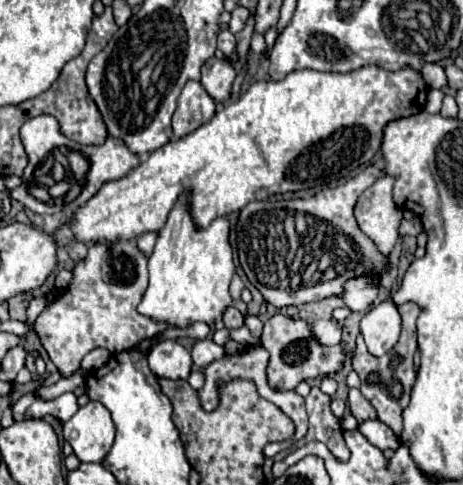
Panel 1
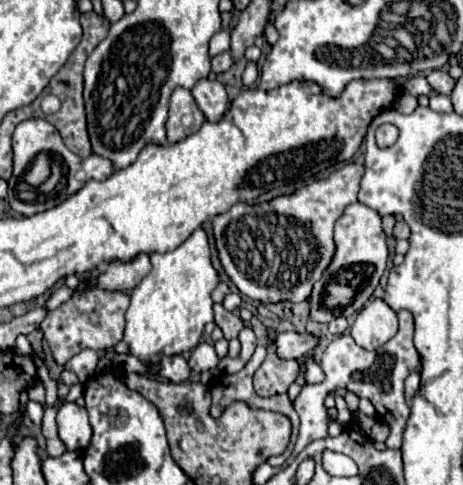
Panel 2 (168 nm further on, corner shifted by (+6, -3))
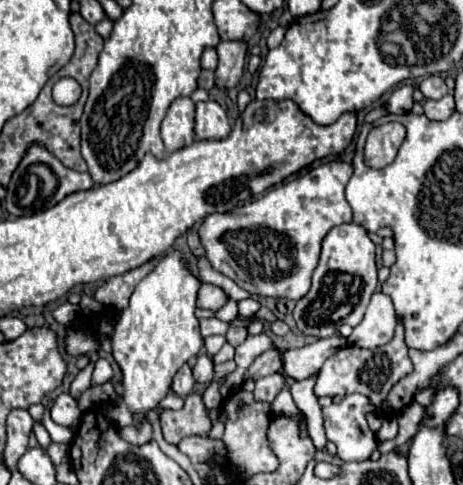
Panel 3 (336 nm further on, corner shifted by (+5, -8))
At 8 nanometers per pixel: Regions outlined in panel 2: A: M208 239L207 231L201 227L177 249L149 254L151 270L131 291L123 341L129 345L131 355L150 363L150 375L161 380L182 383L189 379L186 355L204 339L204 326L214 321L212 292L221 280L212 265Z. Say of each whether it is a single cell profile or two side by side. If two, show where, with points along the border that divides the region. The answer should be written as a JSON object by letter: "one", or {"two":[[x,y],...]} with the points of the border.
{"A":{"two":[[185,355],[182,353],[163,354],[158,360],[156,374]]}}

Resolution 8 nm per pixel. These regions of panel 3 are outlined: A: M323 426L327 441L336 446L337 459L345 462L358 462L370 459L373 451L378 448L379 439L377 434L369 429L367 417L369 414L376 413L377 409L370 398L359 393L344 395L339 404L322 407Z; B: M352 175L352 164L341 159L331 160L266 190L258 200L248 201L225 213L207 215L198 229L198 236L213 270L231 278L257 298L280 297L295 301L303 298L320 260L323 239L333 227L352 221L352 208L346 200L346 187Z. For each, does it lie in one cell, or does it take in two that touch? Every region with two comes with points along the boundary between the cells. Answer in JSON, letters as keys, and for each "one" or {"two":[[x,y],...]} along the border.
{"A":"one","B":"one"}

